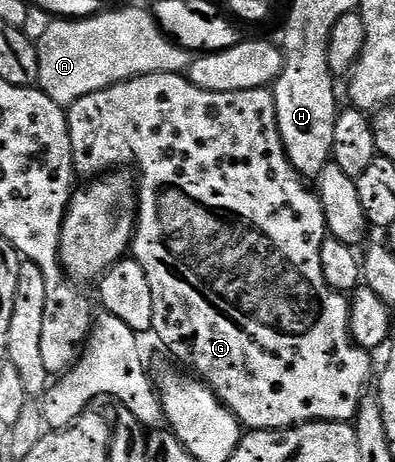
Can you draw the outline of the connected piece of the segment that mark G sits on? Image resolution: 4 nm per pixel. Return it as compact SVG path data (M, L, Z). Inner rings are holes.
M149 73L132 78L126 82L120 82L114 86L103 88L99 92L91 92L79 100L75 100L73 106L68 107L67 117L69 119L69 135L71 136L71 152L73 153L73 169L85 177L85 180L92 180L106 172L116 171L118 168L129 168L125 166L135 166L141 176L136 183L137 198L140 203L137 216L137 233L133 235L133 244L131 247L132 257L143 268L147 275L147 284L151 284L151 304L153 305L153 328L152 333L157 334L157 338L178 358L181 362L186 362L190 366L188 369L196 374L196 377L205 385L211 387L217 393L217 399L228 408L228 410L237 417L246 431L251 430L286 430L292 426L302 426L304 422L347 422L352 423L357 417L357 409L361 399L366 397L367 390L365 385L369 382L369 377L373 374L373 362L370 351L364 350L353 341L353 333L349 330L349 308L350 299L341 294L338 290L332 290L323 276L323 260L321 259L321 249L323 240L327 236L325 224L324 208L320 197L311 189L304 186L306 183L299 177L297 170L289 163L289 157L285 151L283 140L279 136L279 124L277 123L277 108L273 99L272 89L253 88L251 90L240 90L239 92L211 92L199 88L184 73Z

